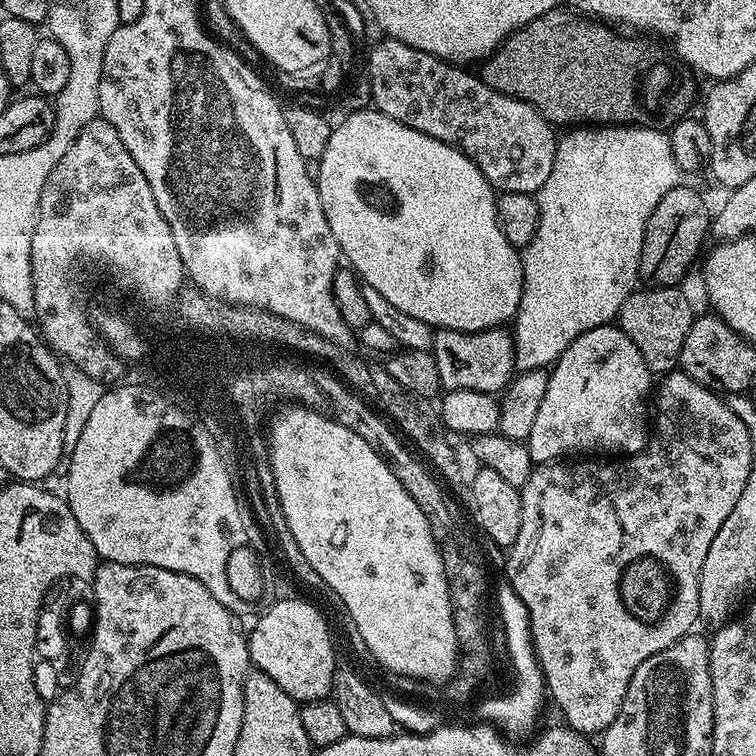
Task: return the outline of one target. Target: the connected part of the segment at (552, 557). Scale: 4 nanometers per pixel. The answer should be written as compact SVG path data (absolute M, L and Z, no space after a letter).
M673 370L663 377L664 380L654 388L654 419L650 424L648 444L636 456L609 459L609 464L599 464L596 458L580 458L575 462L553 462L537 464L533 467L530 478L520 489L522 502L522 526L518 530L518 542L506 552L506 579L513 584L514 590L525 603L532 623L533 646L536 648L537 661L544 673L547 695L560 707L564 715L563 723L574 729L577 734L596 732L603 734L614 722L618 710L622 706L622 698L626 698L626 690L630 686L630 678L634 678L634 670L646 662L654 654L666 650L683 636L689 635L700 616L700 571L702 562L706 562L706 550L710 550L710 542L714 542L714 534L722 530L722 522L730 518L730 510L742 498L742 490L746 490L746 482L754 470L754 453L750 450L750 430L746 430L746 422L734 414L727 399L719 392L711 392L706 386L694 382L684 372Z

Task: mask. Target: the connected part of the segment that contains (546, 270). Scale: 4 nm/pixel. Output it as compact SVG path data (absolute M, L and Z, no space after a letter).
M600 126L597 127L600 128L597 132L572 132L569 136L561 135L554 154L554 166L550 166L550 178L546 178L546 182L542 182L540 191L535 193L536 205L540 211L538 230L531 242L522 249L520 261L524 275L524 293L514 317L514 325L516 324L516 328L514 327L516 367L520 372L529 372L532 368L547 369L555 364L560 355L584 332L600 328L603 324L612 324L619 317L621 306L624 305L626 298L637 287L640 280L640 255L642 254L646 222L658 206L658 202L662 202L664 195L671 188L681 187L682 173L678 162L674 162L674 150L670 150L667 131L661 130L659 127L620 127L624 126Z

